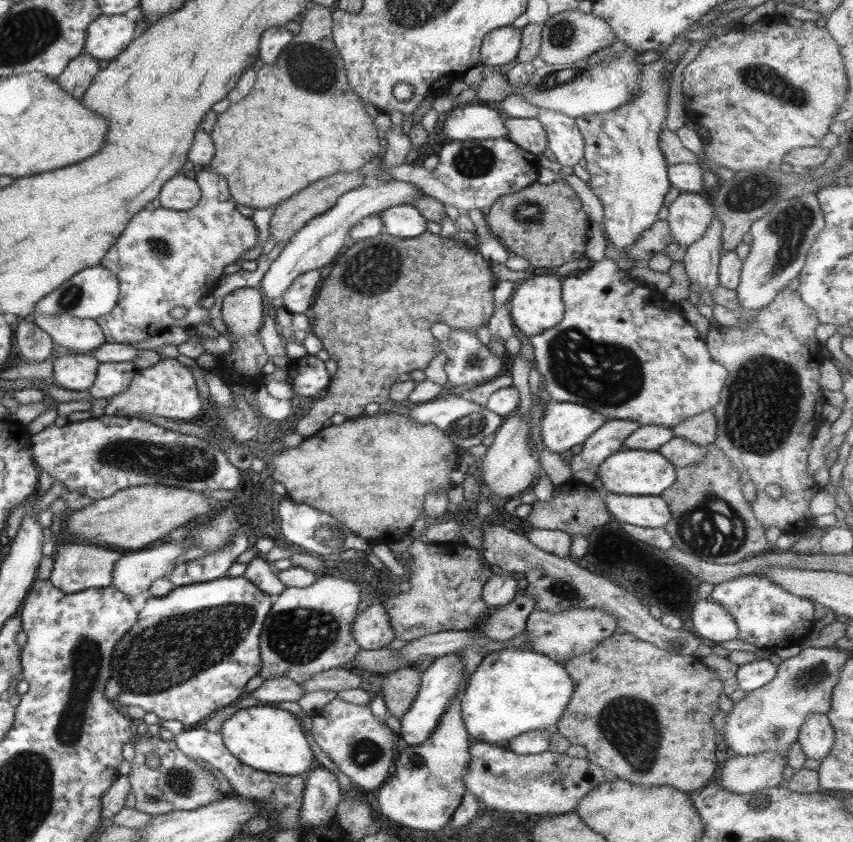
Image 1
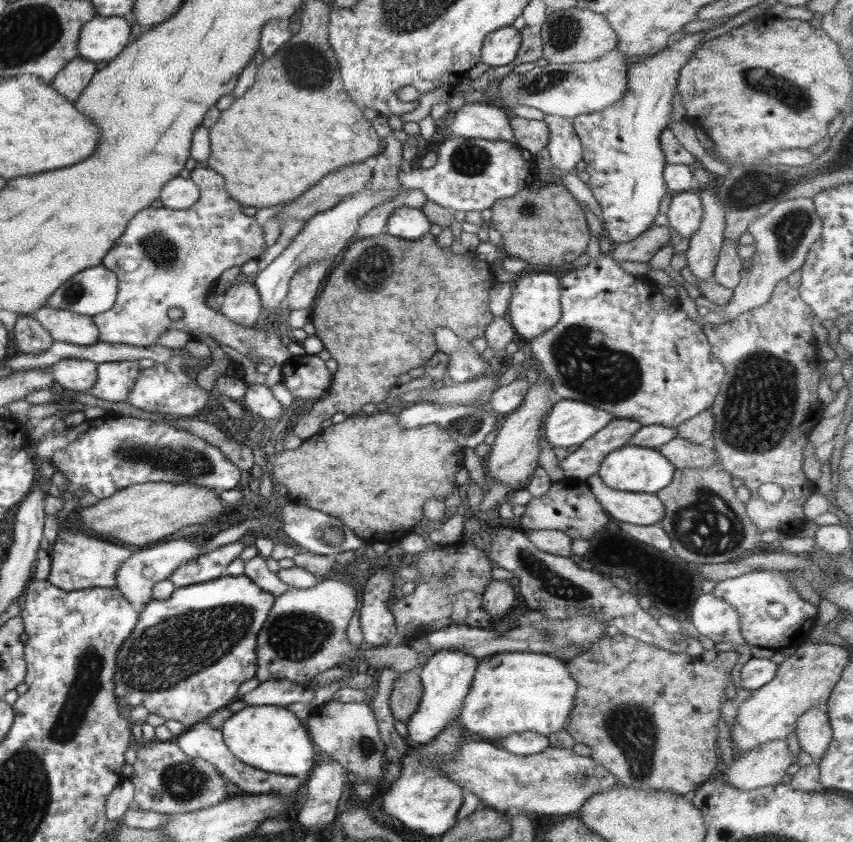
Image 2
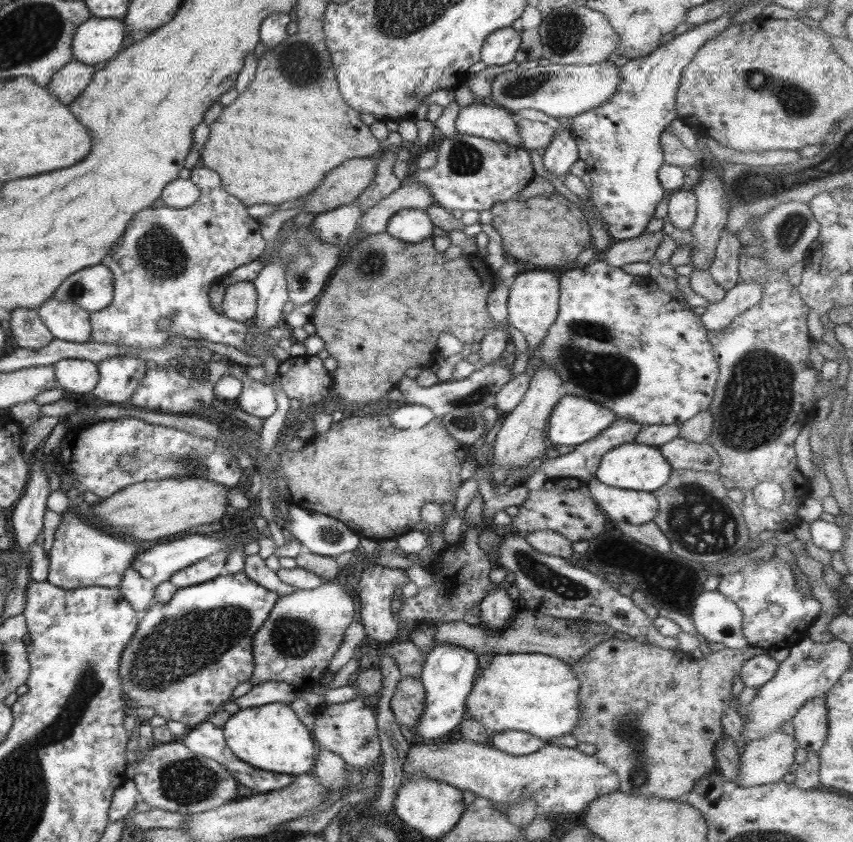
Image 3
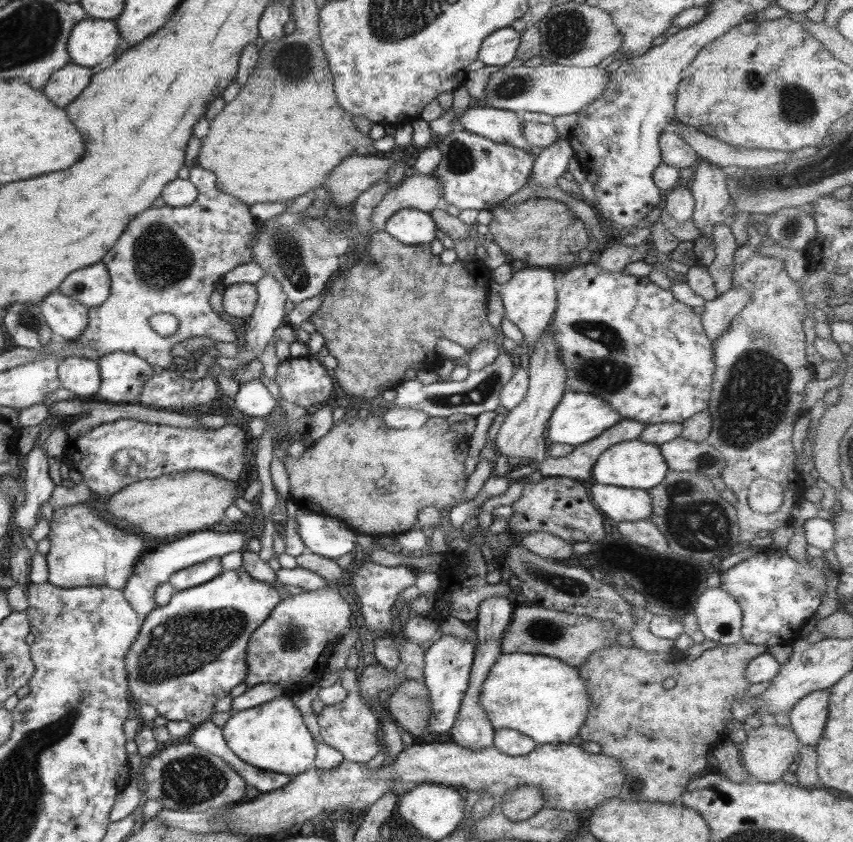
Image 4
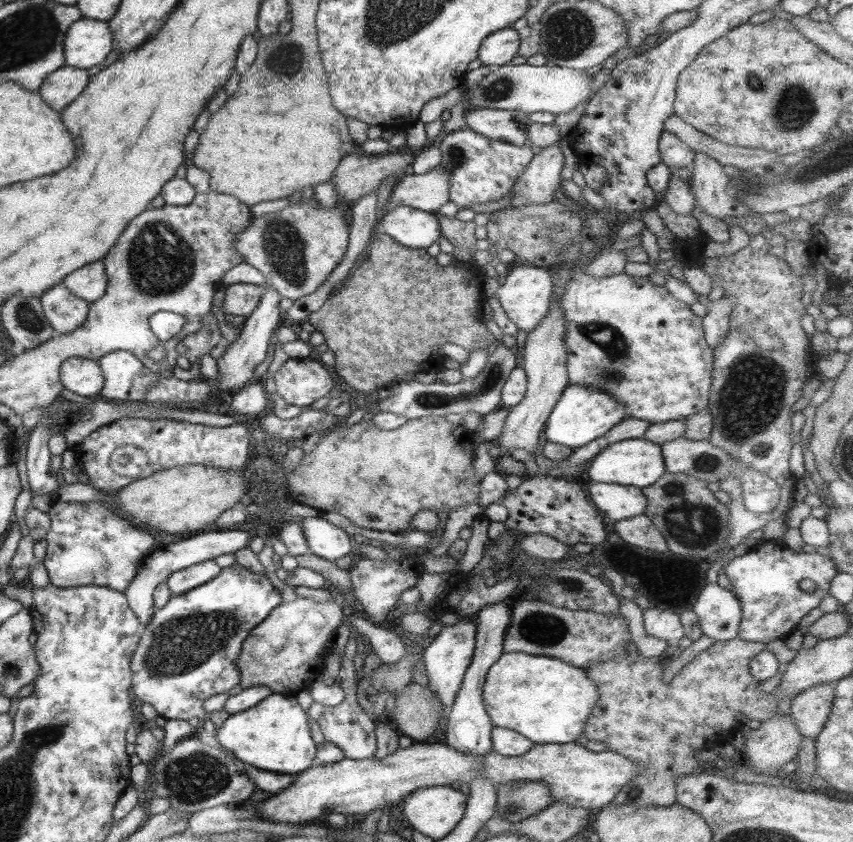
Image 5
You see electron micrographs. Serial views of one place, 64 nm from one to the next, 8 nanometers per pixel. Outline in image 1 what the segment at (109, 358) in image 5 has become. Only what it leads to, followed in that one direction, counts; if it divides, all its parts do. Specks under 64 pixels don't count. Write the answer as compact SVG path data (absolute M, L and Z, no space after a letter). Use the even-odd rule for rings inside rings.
M132 362L100 363L96 371L95 381L87 390L93 399L107 399L122 394L129 381L136 374Z

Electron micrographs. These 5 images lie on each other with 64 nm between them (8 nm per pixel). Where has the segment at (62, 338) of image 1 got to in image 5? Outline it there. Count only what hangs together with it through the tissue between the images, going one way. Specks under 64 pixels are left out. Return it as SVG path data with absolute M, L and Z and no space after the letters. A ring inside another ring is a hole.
M62 283L49 286L41 294L40 304L52 330L60 335L81 326L89 310L88 303L73 296Z

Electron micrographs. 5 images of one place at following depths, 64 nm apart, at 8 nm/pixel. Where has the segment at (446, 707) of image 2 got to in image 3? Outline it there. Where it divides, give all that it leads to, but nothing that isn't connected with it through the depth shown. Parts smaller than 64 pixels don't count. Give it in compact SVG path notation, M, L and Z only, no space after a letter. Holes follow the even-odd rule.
M447 642L435 644L424 657L421 674L417 676L425 689L425 707L411 732L415 732L425 743L430 743L432 739L440 736L445 737L451 732L464 714L465 699L471 692L476 673L476 654L471 650Z

